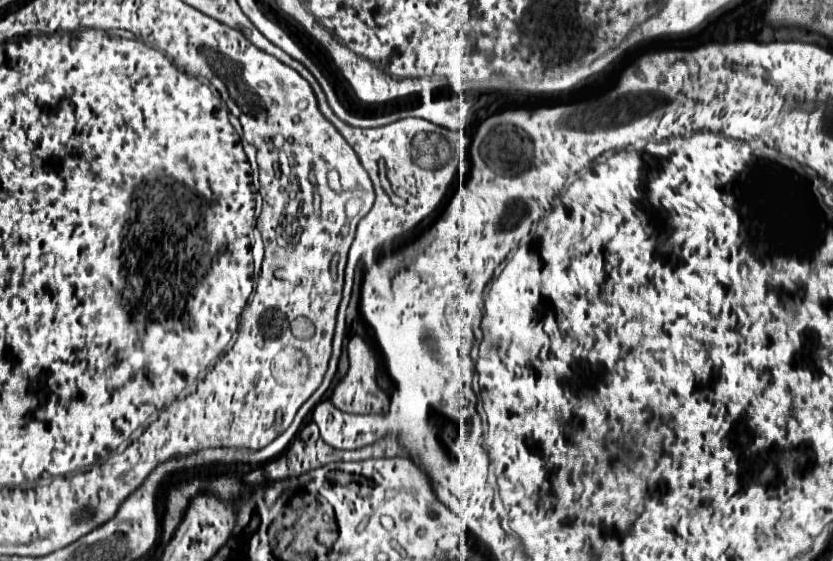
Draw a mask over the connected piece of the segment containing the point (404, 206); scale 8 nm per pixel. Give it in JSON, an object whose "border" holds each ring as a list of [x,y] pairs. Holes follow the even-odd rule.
{"border":[[[313,81],[311,87],[317,95],[321,113],[337,127],[337,131],[345,137],[345,141],[355,149],[355,153],[359,155],[363,167],[367,169],[367,173],[373,181],[375,193],[377,193],[373,209],[357,225],[357,235],[355,235],[355,241],[353,241],[353,247],[351,247],[351,257],[361,257],[363,259],[367,253],[375,253],[375,249],[379,249],[381,245],[391,243],[395,237],[407,233],[421,219],[425,219],[431,211],[435,211],[435,207],[441,203],[449,183],[453,181],[455,171],[457,171],[459,165],[451,163],[451,165],[443,165],[441,169],[429,169],[429,167],[419,167],[419,165],[413,163],[411,153],[409,153],[413,135],[419,133],[419,131],[441,131],[443,133],[443,129],[433,125],[431,121],[403,119],[403,121],[395,121],[387,127],[351,127],[331,111],[319,83]],[[385,163],[387,163],[387,176]],[[391,187],[393,187],[393,191]],[[353,253],[357,253],[357,255],[353,255]]]}

